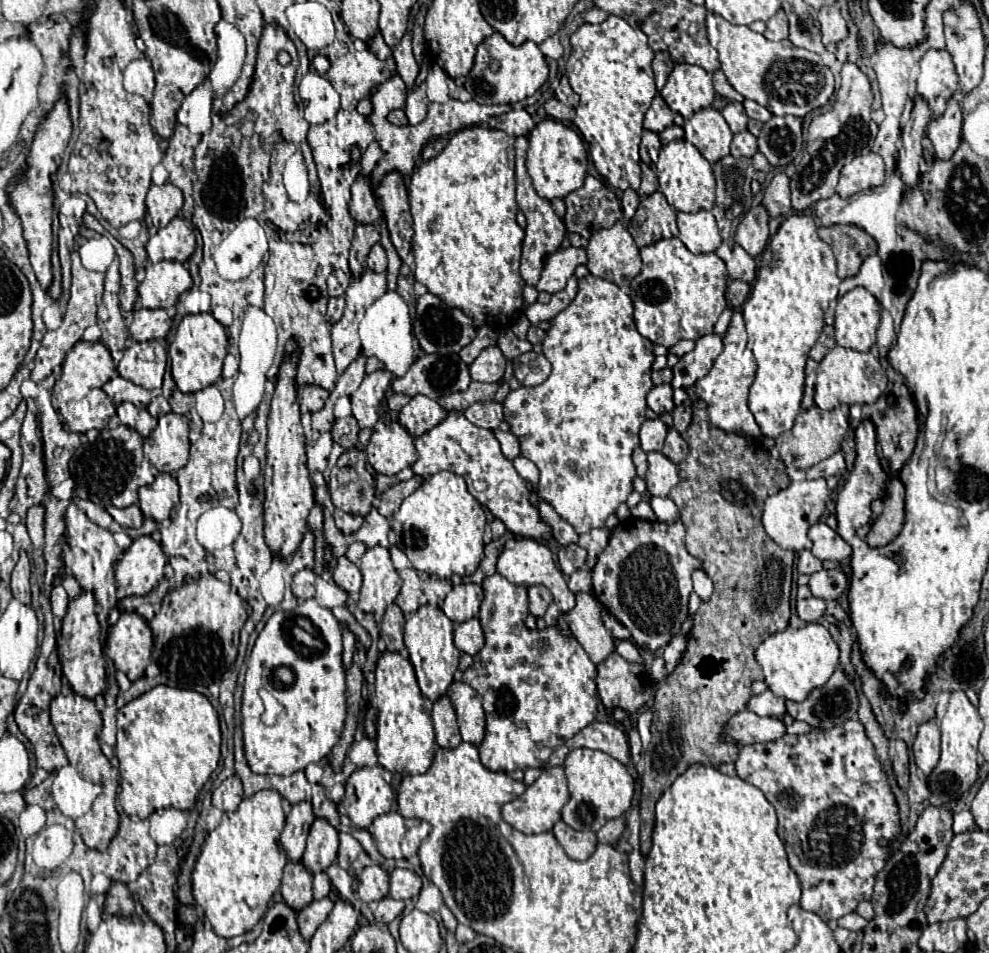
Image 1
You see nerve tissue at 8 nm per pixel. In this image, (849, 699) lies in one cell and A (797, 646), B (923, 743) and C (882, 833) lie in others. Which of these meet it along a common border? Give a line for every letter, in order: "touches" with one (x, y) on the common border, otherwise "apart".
A: touches (813, 689)
B: apart
C: touches (832, 726)

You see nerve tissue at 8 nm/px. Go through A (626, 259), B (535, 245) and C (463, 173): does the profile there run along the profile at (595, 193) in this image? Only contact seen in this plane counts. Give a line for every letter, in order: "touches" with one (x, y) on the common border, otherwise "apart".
A: touches (604, 228)
B: touches (565, 226)
C: apart

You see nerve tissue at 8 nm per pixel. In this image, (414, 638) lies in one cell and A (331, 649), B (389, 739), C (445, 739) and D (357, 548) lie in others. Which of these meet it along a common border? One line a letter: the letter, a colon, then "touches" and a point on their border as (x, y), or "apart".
A: apart
B: touches (417, 680)
C: touches (439, 697)
D: apart

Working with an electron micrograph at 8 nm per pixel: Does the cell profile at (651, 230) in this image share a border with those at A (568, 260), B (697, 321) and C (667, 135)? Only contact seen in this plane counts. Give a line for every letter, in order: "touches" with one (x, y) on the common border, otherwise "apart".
A: apart
B: touches (657, 240)
C: apart

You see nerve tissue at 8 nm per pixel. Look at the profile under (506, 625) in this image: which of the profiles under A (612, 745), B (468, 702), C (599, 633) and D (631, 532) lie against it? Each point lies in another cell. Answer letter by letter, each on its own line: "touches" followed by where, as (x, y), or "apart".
A: touches (567, 740)
B: touches (482, 705)
C: touches (583, 649)
D: apart

